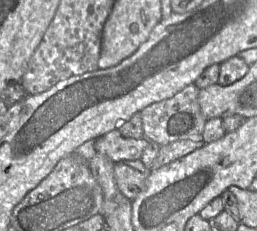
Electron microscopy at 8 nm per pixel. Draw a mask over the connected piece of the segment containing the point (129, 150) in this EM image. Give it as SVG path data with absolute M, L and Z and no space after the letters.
M114 129L95 140L94 148L97 153L110 158L114 163L127 160L138 160L147 146L146 137L141 139L125 138Z

